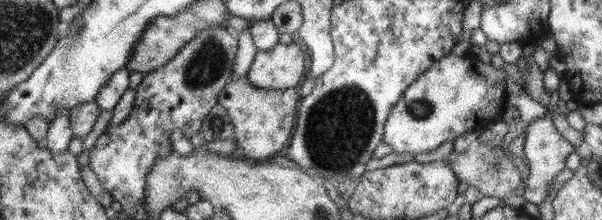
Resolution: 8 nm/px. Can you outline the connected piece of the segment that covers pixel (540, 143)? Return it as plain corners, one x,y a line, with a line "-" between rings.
549,117
536,118
529,124
524,125
527,135
525,136
524,153
527,163
530,167
530,173
526,180
526,189
523,192
523,198
532,204
541,204
547,198
547,188
553,182
553,178
565,170
565,159
569,154
575,152
576,146
573,146
556,129
554,121

